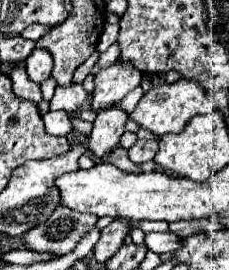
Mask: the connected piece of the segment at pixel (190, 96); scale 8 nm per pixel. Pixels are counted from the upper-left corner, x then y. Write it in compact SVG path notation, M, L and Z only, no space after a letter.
M185 78L173 82L173 84L153 84L149 88L147 94L143 94L143 98L139 100L137 108L129 114L129 120L137 122L141 128L149 130L155 136L163 136L169 132L181 132L185 128L185 124L197 116L197 114L209 114L213 112L213 104L207 100L203 88L197 82L189 82Z

